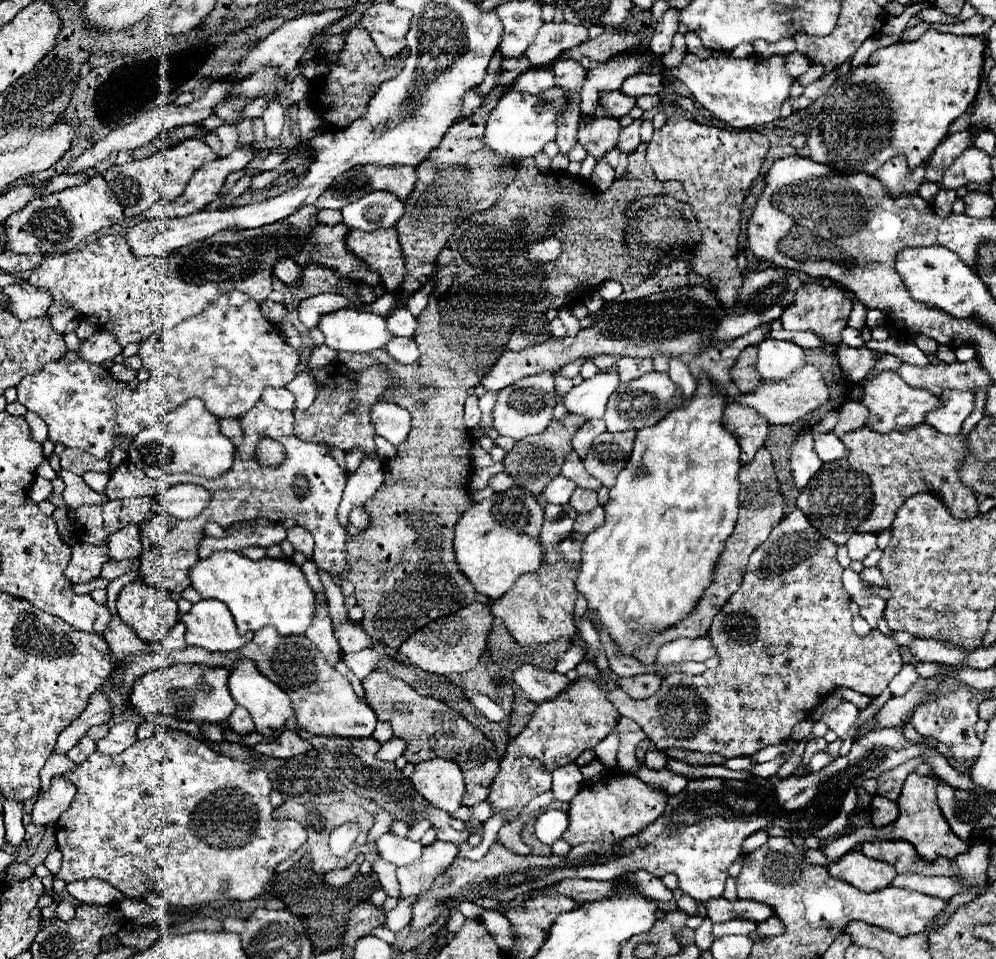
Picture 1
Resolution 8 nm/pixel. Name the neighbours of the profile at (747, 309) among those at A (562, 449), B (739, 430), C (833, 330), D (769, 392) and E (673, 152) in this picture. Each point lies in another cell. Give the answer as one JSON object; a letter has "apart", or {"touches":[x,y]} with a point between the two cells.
{"A":"apart","B":"apart","C":{"touches":[792,301]},"D":"apart","E":{"touches":[738,293]}}

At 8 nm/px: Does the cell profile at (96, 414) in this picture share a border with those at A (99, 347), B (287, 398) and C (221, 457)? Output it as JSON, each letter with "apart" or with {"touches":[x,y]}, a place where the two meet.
{"A":{"touches":[90,362]},"B":{"touches":[270,387]},"C":{"touches":[171,410]}}

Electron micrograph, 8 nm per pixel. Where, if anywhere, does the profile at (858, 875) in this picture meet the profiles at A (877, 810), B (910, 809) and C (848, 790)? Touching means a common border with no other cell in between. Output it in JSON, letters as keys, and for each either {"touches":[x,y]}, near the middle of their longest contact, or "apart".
{"A":"apart","B":{"touches":[841,856]},"C":"apart"}

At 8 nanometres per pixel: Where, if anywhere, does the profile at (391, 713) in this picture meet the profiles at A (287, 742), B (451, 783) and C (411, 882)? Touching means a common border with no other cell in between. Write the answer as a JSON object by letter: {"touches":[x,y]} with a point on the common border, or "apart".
{"A":"apart","B":{"touches":[456,764]},"C":"apart"}

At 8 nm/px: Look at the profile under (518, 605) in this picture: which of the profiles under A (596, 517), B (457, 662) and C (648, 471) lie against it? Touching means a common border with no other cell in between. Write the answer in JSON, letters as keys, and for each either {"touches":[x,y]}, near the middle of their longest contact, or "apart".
{"A":{"touches":[579,533]},"B":{"touches":[490,610]},"C":{"touches":[579,566]}}

